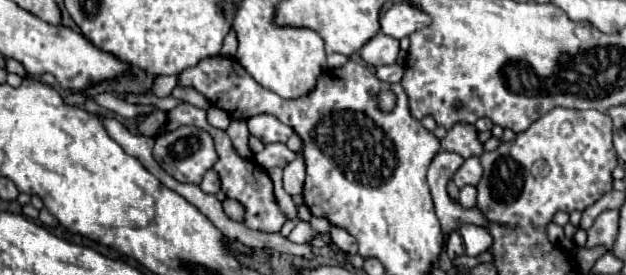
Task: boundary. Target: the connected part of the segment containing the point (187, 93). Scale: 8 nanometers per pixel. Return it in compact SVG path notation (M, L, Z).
M177 85L173 89L173 97L181 99L185 103L191 103L191 105L195 105L199 109L209 109L211 107L211 101L203 93L199 93L197 89L193 89L193 87L181 87L181 85Z

